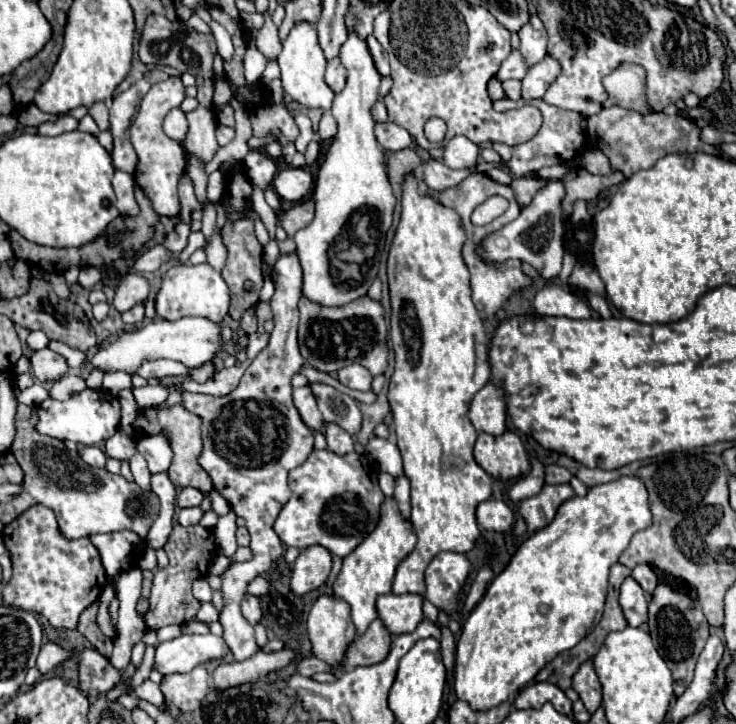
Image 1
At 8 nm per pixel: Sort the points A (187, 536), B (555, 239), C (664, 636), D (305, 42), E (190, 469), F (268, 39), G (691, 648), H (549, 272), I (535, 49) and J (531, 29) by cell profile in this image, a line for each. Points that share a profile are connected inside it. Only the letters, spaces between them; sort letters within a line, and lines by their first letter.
A
B H
C G
D
E
F
I J

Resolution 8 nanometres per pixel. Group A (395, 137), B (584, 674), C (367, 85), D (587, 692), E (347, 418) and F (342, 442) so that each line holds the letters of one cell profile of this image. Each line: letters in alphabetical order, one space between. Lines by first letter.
A
B D
C
E
F

